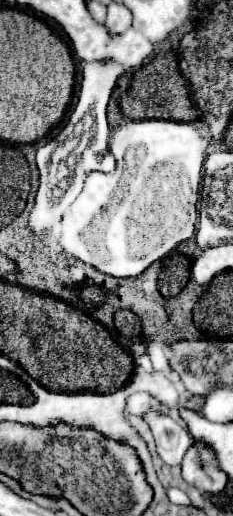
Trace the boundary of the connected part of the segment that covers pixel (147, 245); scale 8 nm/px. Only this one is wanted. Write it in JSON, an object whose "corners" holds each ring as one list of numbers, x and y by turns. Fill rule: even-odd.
{"corners":[[146,119,130,121,118,127,110,137,110,153,116,159,116,169,112,173,88,173,82,193,72,203,70,211,64,215,64,225,60,231,60,245,66,255,88,263,100,273,126,279,138,277,154,261,170,253,178,243,190,239,198,221,198,197,202,165,206,157,206,139,190,125,182,121]]}

